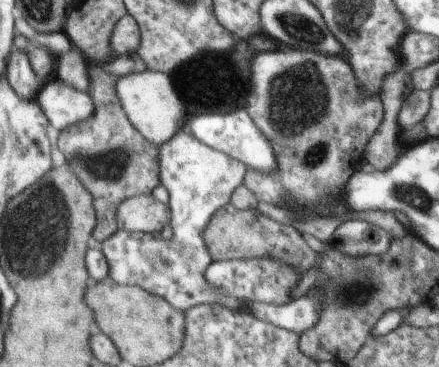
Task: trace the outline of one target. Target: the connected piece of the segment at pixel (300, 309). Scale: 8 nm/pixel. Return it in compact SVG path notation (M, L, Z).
M182 125L176 135L161 146L159 168L161 185L170 194L169 213L172 217L171 228L173 237L165 239L165 237L159 236L159 233L155 235L148 232L119 230L114 235L111 235L102 245L102 251L105 253L109 263L109 277L122 285L139 285L143 289L147 289L147 292L153 293L153 295L157 295L162 299L167 299L167 303L171 307L179 309L179 311L185 312L195 305L211 303L227 307L231 311L239 309L239 311L251 313L255 319L271 323L271 325L281 327L285 331L301 333L301 331L311 329L317 323L319 313L321 313L321 305L323 305L321 303L321 297L323 297L323 289L321 287L311 287L303 297L293 299L293 301L287 304L271 305L271 303L260 303L259 301L248 301L247 299L239 300L237 297L231 297L231 295L219 295L215 291L215 287L207 285L206 271L212 260L204 244L202 234L206 224L209 222L210 216L219 207L228 204L231 193L238 186L242 185L246 168L239 161L210 149L203 143L197 142L195 137L192 137L187 131L185 125Z

